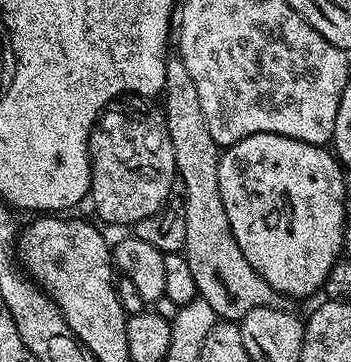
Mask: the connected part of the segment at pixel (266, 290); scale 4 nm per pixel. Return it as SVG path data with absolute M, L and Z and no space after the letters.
M178 57L169 58L166 65L164 90L162 92L162 110L166 129L170 133L170 145L174 145L174 161L179 186L184 189L184 212L186 213L186 241L182 254L190 265L190 273L194 273L194 285L199 298L214 309L214 313L224 321L239 321L250 309L282 309L292 311L293 300L280 291L274 290L246 261L242 249L238 249L238 241L234 241L234 229L230 229L230 217L226 217L226 205L222 205L222 193L218 193L218 165L222 154L221 147L210 137L210 129L206 125L206 116L202 114L202 105L198 101L198 88L190 81L190 73L186 65Z

